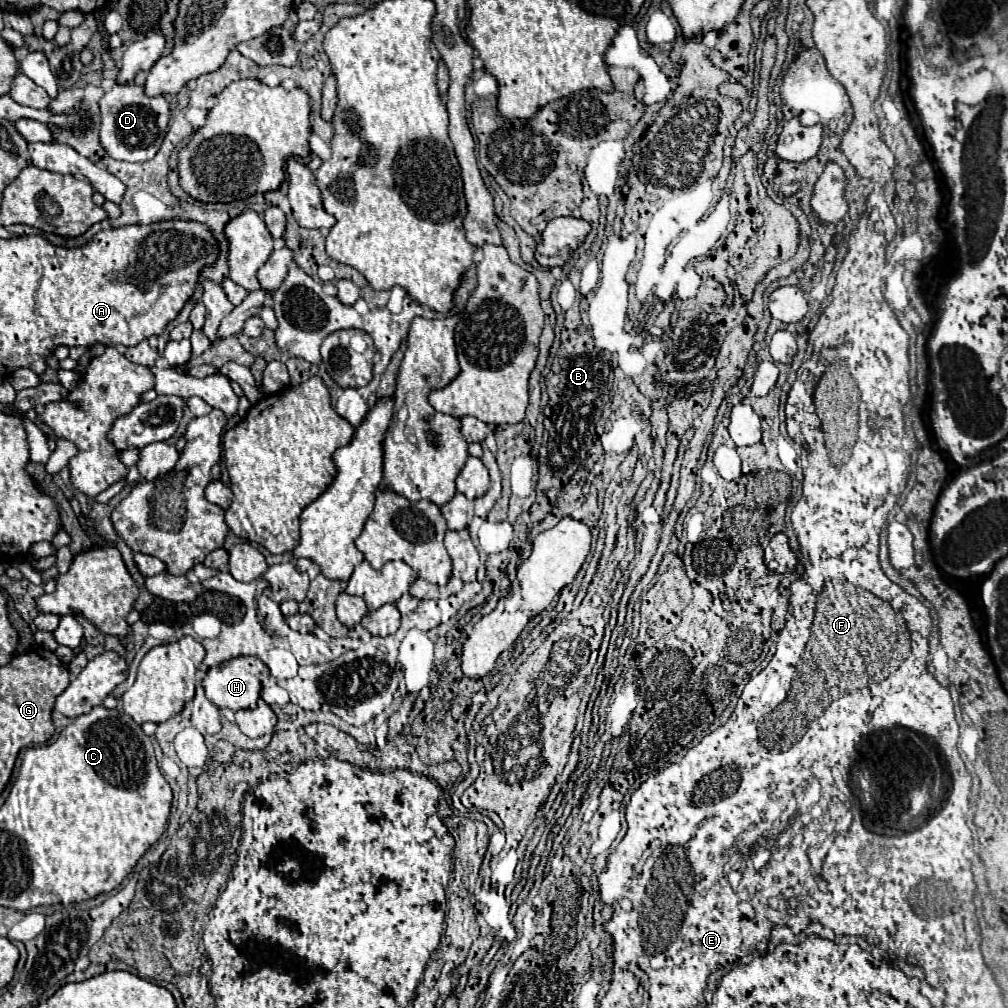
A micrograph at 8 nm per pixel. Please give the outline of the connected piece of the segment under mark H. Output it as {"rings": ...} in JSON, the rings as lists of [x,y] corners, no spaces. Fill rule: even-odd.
{"rings":[[[252,656],[232,658],[212,666],[202,680],[204,692],[218,708],[230,708],[234,712],[240,708],[256,708],[262,668],[262,660]]]}

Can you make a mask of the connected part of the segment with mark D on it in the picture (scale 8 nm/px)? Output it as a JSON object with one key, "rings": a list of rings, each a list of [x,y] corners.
{"rings":[[[116,84],[100,98],[100,144],[114,160],[146,162],[158,152],[170,118],[170,106],[164,96],[146,98],[142,86]]]}

